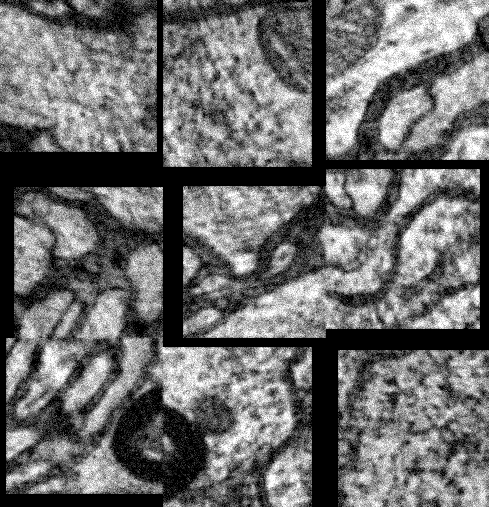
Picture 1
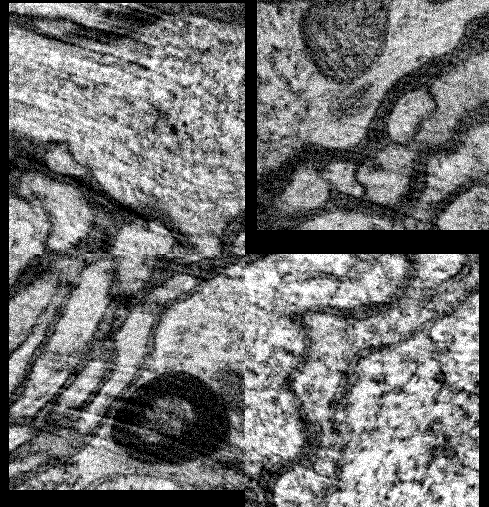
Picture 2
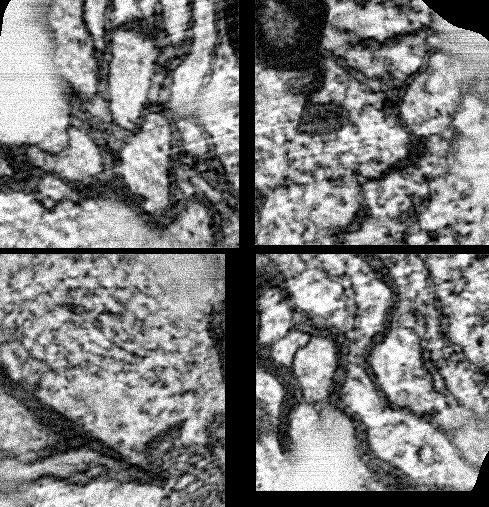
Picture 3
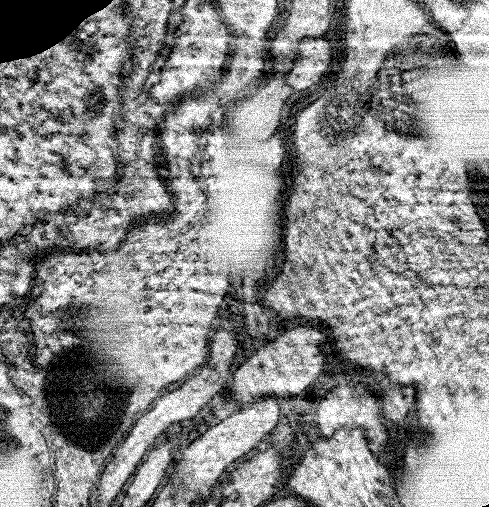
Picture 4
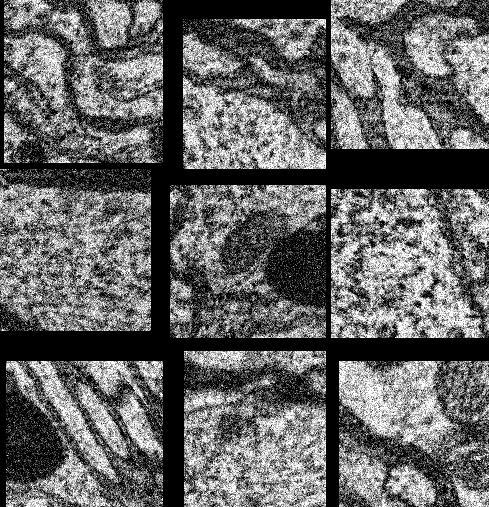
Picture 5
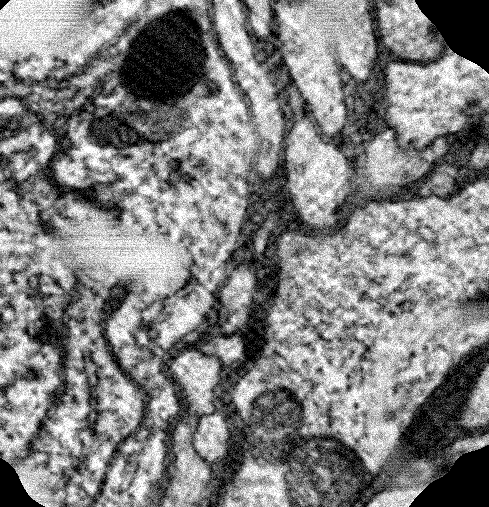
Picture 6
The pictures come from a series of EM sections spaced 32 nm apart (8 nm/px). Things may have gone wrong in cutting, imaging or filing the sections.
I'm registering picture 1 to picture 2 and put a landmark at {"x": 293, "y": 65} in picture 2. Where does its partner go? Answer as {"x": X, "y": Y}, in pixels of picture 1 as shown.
{"x": 254, "y": 74}

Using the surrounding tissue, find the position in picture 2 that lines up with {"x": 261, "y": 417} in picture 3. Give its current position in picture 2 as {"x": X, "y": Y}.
{"x": 358, "y": 107}

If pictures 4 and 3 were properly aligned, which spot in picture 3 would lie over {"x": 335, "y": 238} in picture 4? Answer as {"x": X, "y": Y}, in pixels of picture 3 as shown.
{"x": 184, "y": 328}

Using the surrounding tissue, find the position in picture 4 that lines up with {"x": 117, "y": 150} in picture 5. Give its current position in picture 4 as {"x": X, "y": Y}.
{"x": 132, "y": 180}

